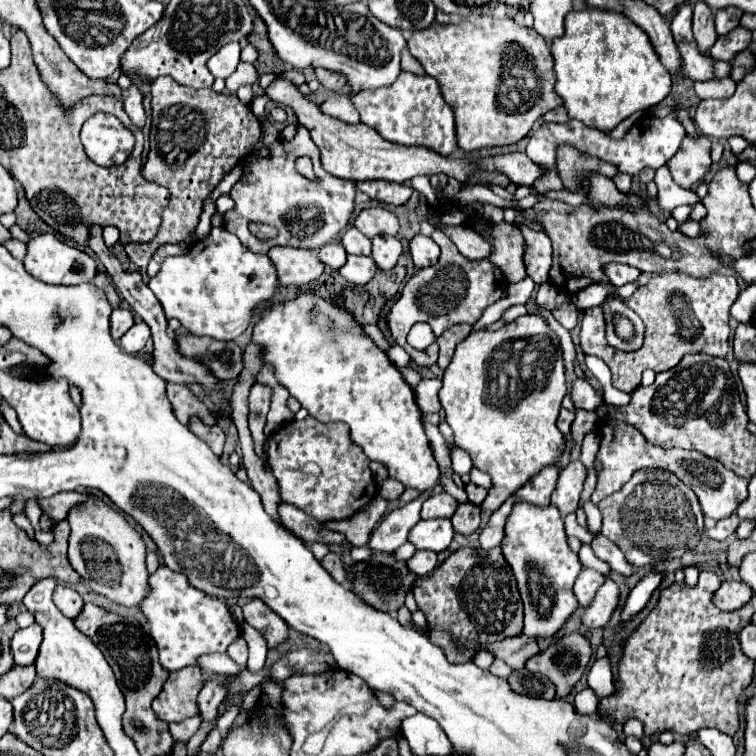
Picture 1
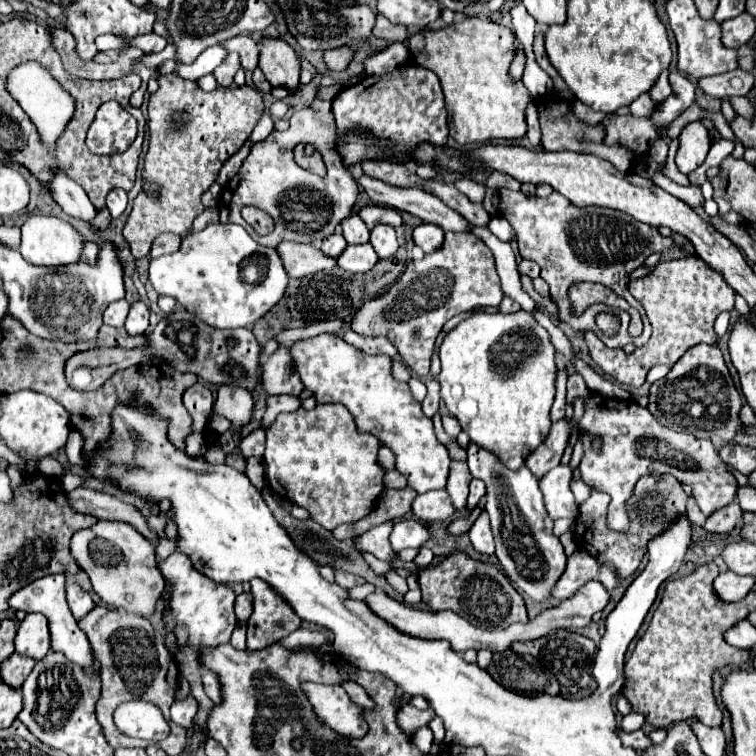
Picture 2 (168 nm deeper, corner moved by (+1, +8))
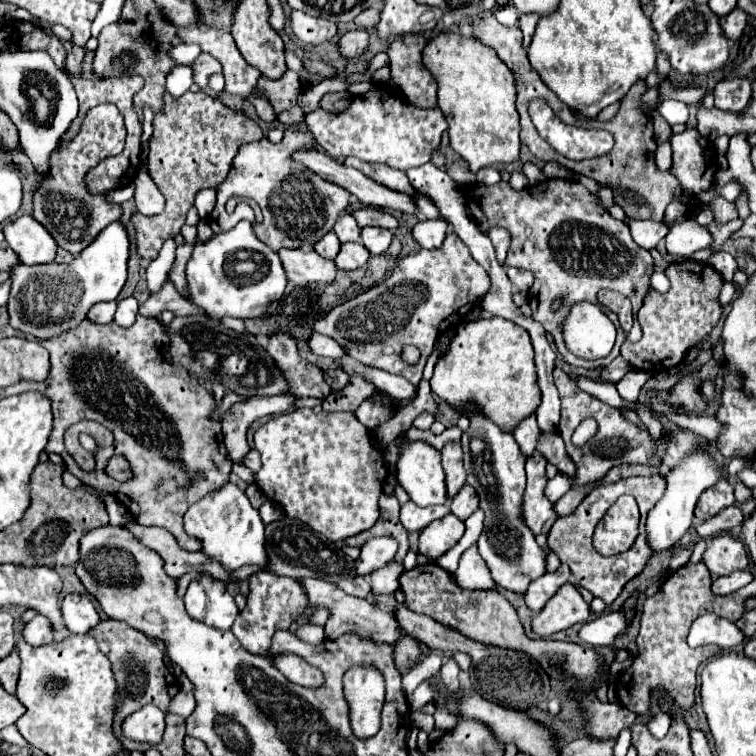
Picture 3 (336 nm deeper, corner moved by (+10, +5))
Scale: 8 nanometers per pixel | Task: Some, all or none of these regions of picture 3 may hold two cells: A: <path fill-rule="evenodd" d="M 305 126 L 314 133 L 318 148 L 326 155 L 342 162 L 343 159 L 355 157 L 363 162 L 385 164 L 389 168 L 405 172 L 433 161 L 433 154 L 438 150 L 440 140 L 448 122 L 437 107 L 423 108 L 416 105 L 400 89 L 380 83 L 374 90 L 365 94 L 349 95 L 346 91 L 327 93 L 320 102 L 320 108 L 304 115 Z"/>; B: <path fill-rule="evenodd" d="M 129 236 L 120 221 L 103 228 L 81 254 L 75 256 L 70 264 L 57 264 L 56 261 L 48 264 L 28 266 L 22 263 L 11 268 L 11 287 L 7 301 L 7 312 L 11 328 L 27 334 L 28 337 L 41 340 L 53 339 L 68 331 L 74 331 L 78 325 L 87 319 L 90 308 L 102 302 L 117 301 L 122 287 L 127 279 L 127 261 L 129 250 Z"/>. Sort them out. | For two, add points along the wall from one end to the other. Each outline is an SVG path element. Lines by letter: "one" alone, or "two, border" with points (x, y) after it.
A: two, border (351, 95), (349, 101), (339, 111), (330, 111), (320, 107)
B: one

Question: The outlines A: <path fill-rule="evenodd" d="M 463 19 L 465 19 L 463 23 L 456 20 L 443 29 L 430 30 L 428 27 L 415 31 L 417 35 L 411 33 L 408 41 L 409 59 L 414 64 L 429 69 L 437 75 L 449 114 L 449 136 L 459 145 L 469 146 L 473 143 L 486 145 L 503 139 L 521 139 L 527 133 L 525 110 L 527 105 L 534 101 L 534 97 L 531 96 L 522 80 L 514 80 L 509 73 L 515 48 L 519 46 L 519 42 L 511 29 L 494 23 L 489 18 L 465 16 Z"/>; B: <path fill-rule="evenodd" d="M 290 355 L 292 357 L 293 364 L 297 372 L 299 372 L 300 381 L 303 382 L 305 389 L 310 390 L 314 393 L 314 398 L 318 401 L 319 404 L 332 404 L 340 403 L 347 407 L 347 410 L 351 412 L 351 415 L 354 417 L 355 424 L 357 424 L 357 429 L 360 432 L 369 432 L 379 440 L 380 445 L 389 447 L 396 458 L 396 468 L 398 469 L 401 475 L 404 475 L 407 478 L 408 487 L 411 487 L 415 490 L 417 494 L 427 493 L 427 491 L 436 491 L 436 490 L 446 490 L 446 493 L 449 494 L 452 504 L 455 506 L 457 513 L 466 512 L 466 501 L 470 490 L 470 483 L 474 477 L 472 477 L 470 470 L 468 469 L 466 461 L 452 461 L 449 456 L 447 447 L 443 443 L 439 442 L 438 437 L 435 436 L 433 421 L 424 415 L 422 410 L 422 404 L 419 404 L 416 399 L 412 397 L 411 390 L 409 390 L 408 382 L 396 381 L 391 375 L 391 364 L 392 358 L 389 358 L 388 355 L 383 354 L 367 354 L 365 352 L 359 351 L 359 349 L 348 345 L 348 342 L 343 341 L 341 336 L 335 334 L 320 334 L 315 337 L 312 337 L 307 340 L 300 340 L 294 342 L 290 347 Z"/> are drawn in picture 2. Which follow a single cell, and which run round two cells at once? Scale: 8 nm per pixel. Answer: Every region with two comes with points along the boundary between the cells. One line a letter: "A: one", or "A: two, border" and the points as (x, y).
A: one
B: two, border (451, 459), (448, 474), (446, 489)

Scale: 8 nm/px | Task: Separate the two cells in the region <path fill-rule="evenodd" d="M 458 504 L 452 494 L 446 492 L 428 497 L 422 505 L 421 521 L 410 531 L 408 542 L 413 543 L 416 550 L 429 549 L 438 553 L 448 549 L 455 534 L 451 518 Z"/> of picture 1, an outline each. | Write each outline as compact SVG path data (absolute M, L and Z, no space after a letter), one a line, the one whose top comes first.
M446 492L428 497L422 505L421 520L452 518L458 504L458 501L452 497L452 494Z
M434 518L421 520L410 531L408 542L415 545L416 550L429 549L435 553L449 548L454 536L451 518Z

